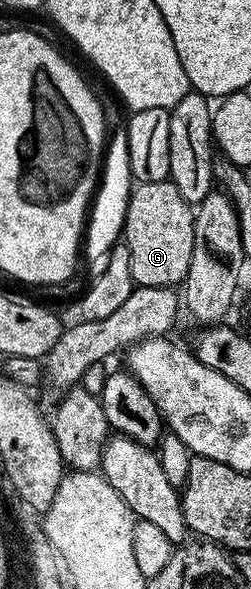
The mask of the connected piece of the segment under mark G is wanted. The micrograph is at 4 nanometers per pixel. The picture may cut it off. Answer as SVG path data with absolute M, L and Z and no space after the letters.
M170 179L148 184L136 183L128 198L127 213L124 218L121 240L129 246L130 266L133 278L140 288L170 288L179 286L187 279L189 258L193 258L193 238L195 237L195 213L192 205L181 198L181 190L171 184Z

